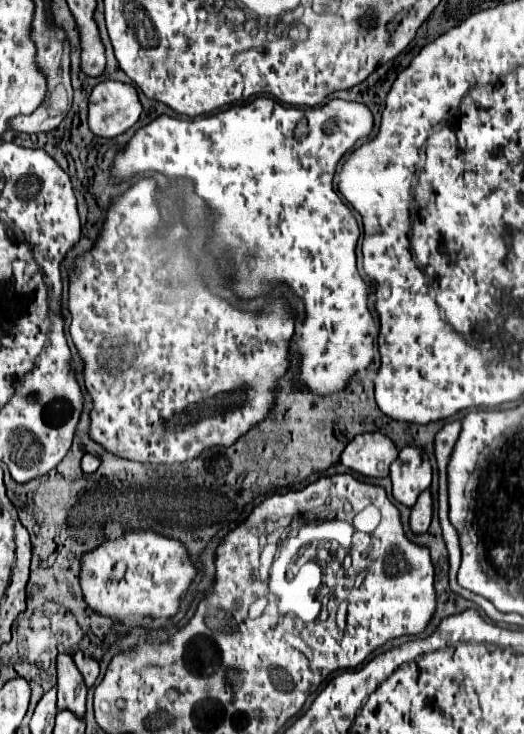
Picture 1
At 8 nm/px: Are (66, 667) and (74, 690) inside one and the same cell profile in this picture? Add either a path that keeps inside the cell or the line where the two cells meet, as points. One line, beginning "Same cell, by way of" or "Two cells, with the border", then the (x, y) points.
Same cell, by way of (70, 680)

